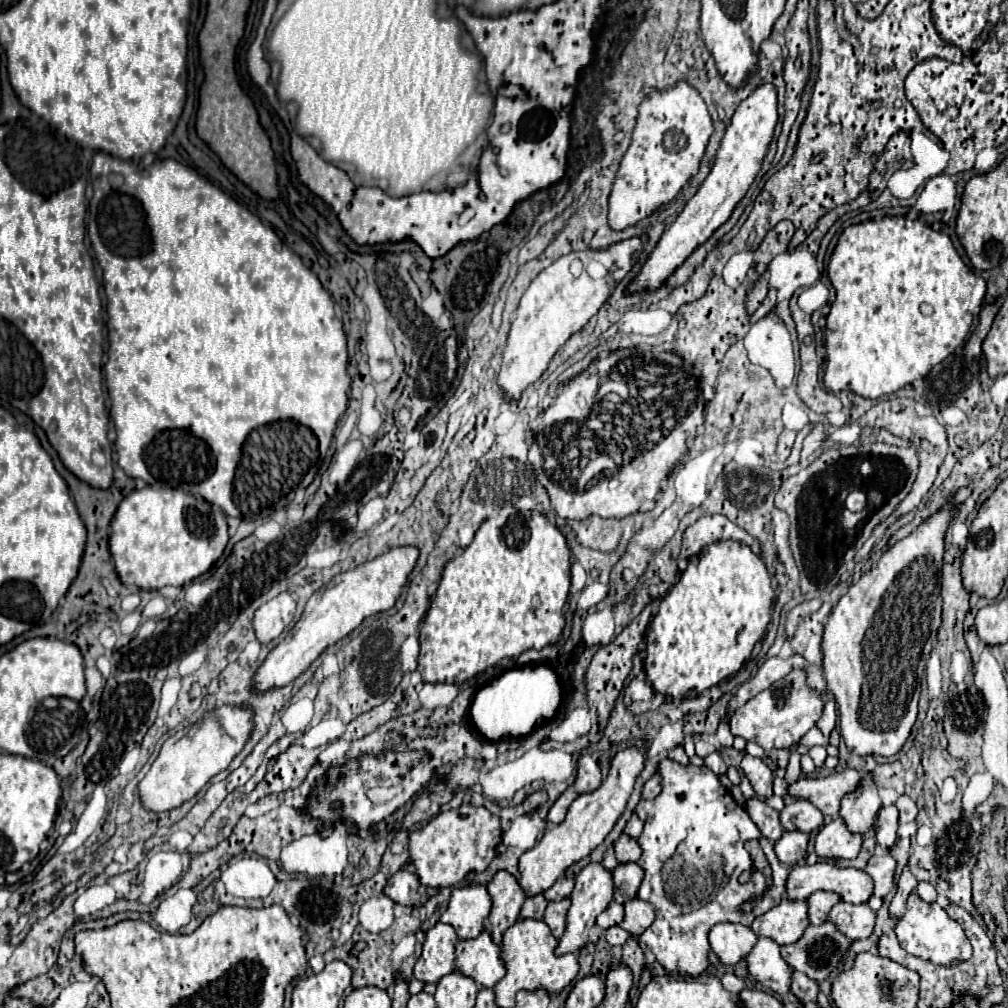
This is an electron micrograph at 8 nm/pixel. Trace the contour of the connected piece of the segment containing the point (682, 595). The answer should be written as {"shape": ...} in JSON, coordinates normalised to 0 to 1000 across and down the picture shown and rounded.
{"shape":[[[728,536],[700,542],[657,593],[641,629],[639,667],[651,687],[683,692],[730,669],[764,617],[768,585],[758,558]]]}

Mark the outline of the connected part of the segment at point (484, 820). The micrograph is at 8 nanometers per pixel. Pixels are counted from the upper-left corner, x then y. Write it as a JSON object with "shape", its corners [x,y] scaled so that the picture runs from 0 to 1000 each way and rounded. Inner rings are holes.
{"shape":[[[458,798],[452,804],[442,804],[433,808],[423,819],[407,825],[405,845],[407,855],[423,881],[454,879],[464,865],[478,865],[492,849],[498,835],[498,821],[494,810],[486,808],[482,802],[472,802],[468,798]]]}

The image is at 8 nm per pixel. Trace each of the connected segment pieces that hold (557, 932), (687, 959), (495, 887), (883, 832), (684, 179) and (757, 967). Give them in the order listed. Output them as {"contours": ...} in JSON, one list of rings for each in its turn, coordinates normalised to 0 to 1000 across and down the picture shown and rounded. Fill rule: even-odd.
{"contours":[[[[560,891],[554,895],[544,895],[544,901],[540,905],[540,915],[546,919],[546,923],[552,931],[558,931],[558,927],[560,927],[563,899],[565,899],[565,893]]],[[[661,752],[653,758],[653,768],[657,770],[657,786],[649,794],[635,794],[631,800],[633,810],[639,812],[639,825],[633,831],[637,839],[633,855],[639,861],[639,873],[633,891],[645,895],[651,905],[651,913],[633,929],[633,937],[637,942],[641,938],[663,964],[692,968],[704,956],[704,921],[714,915],[736,915],[744,919],[748,911],[774,897],[784,861],[774,857],[768,839],[756,829],[738,800],[726,792],[706,764],[687,758],[677,760]],[[742,833],[752,833],[764,855],[764,877],[756,865],[748,865],[738,877],[732,875],[732,869],[746,861],[746,851],[738,841]],[[677,840],[680,840],[680,847],[673,847]],[[655,859],[659,881],[655,879]],[[663,891],[667,895],[663,895]],[[744,893],[748,895],[746,905],[736,905],[734,899]]],[[[494,863],[490,871],[482,877],[486,889],[488,889],[488,903],[484,909],[484,921],[488,925],[488,931],[492,937],[498,935],[498,927],[514,913],[516,901],[522,893],[522,887],[514,873],[502,865]]],[[[873,800],[869,815],[867,815],[867,825],[869,825],[869,835],[873,841],[883,843],[889,835],[889,823],[891,823],[891,804],[889,800]]],[[[675,79],[671,85],[655,89],[649,85],[643,85],[639,89],[639,97],[633,103],[633,115],[627,129],[627,141],[621,153],[615,159],[615,167],[609,177],[607,190],[603,194],[603,222],[609,228],[619,228],[623,224],[629,224],[635,216],[641,216],[647,212],[655,202],[663,202],[671,196],[671,192],[685,181],[687,173],[692,171],[694,159],[698,155],[700,143],[704,133],[708,131],[702,107],[692,93],[688,85],[685,85],[681,79]]],[[[752,931],[750,938],[740,948],[744,968],[760,982],[778,988],[784,984],[786,962],[774,948],[774,938],[764,931]]]]}

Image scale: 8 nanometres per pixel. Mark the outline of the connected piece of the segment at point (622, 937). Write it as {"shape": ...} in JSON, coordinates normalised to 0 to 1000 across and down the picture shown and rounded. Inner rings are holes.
{"shape":[[[607,919],[601,923],[601,933],[607,937],[607,938],[617,938],[621,933],[625,931],[625,927],[617,921],[617,919]]]}

